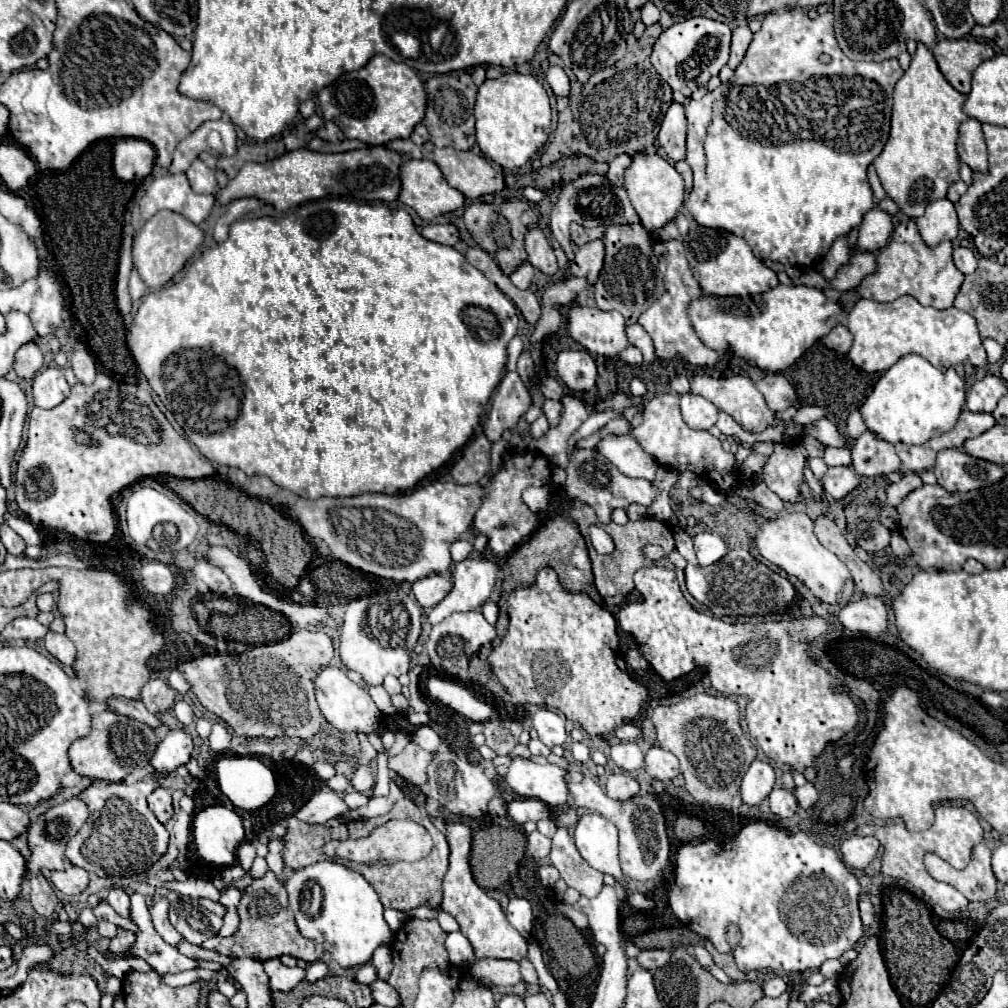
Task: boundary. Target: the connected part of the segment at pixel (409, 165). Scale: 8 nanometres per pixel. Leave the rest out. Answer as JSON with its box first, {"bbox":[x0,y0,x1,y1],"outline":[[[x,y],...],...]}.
{"bbox":[399,160,465,222],"outline":[[[405,160],[399,168],[399,178],[401,178],[401,192],[399,192],[399,202],[403,202],[405,206],[411,206],[419,218],[423,222],[431,222],[435,216],[441,216],[441,214],[447,214],[447,212],[453,212],[457,208],[463,206],[465,202],[465,196],[451,188],[447,184],[447,180],[443,178],[439,166],[435,162],[429,162],[429,160]]]}

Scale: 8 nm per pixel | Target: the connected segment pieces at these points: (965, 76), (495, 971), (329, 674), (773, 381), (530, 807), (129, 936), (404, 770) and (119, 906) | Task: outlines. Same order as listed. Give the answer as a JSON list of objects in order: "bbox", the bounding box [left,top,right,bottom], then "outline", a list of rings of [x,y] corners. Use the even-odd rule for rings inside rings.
[{"bbox":[933,38,995,94],"outline":[[[945,38],[933,46],[933,54],[943,76],[951,82],[951,86],[961,94],[969,94],[971,74],[981,62],[993,58],[995,50],[987,42]]]},{"bbox":[471,958,521,986],"outline":[[[495,958],[477,960],[471,966],[471,974],[479,982],[487,982],[495,986],[513,986],[521,980],[519,964],[515,960],[495,960]]]},{"bbox":[315,666,381,734],"outline":[[[337,666],[323,668],[323,672],[315,678],[315,692],[317,692],[317,702],[319,702],[323,716],[335,730],[371,734],[379,726],[381,712],[375,706],[375,702],[371,700],[369,692],[365,688],[361,688],[359,684],[351,682],[341,668],[337,668]]]},{"bbox":[757,374,795,410],"outline":[[[765,374],[759,382],[757,382],[759,392],[763,394],[767,406],[771,410],[785,410],[795,402],[795,388],[791,386],[791,382],[781,376],[781,374]]]},{"bbox":[507,800,551,824],"outline":[[[513,800],[507,804],[507,814],[517,822],[517,824],[525,824],[527,820],[539,822],[539,820],[550,817],[551,810],[547,804],[543,804],[541,800]]]},{"bbox":[107,928,135,958],"outline":[[[117,928],[117,936],[111,940],[111,946],[109,946],[109,952],[107,952],[107,958],[117,958],[119,954],[123,954],[127,950],[129,944],[133,944],[135,940],[135,934],[131,930],[125,930],[125,928]]]},{"bbox":[389,742,431,786],"outline":[[[409,742],[401,754],[389,758],[389,770],[405,778],[407,782],[413,782],[415,786],[423,786],[427,782],[427,766],[431,760],[431,752],[423,750],[415,742]]]},{"bbox":[107,888,129,918],"outline":[[[111,888],[109,896],[107,896],[107,904],[113,906],[113,910],[121,916],[121,918],[129,918],[129,896],[125,890],[121,888]]]}]

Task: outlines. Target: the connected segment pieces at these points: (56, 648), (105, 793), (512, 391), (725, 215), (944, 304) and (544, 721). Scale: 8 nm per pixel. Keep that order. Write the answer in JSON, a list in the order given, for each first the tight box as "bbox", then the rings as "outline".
[{"bbox":[45,630,75,666],"outline":[[[49,630],[47,636],[45,636],[45,648],[47,648],[49,654],[53,654],[61,664],[73,666],[73,662],[75,662],[75,646],[73,646],[73,642],[71,642],[65,634],[57,634],[57,632]]]},{"bbox":[67,778,169,876],"outline":[[[143,778],[133,784],[93,782],[85,788],[79,798],[87,804],[89,818],[67,842],[67,860],[97,876],[135,876],[149,870],[167,852],[169,844],[169,832],[155,814],[147,810],[147,796],[157,786],[155,778]]]},{"bbox":[485,372,531,442],"outline":[[[507,372],[493,396],[485,436],[493,442],[499,440],[503,430],[507,430],[509,426],[517,426],[517,420],[527,412],[529,406],[531,396],[527,386],[517,372]]]},{"bbox":[684,8,903,268],"outline":[[[801,8],[767,14],[761,30],[753,34],[753,42],[751,42],[743,62],[735,70],[733,80],[729,82],[729,94],[725,98],[723,110],[721,108],[715,110],[714,118],[713,105],[716,101],[721,101],[724,96],[711,96],[711,94],[704,96],[701,100],[691,99],[691,102],[685,106],[685,114],[687,114],[687,158],[685,158],[685,162],[693,168],[693,188],[684,204],[686,210],[701,226],[725,230],[745,238],[747,244],[751,246],[753,254],[761,260],[771,258],[775,262],[781,262],[783,266],[795,266],[795,268],[817,266],[829,252],[831,244],[837,238],[847,236],[853,228],[857,228],[861,224],[863,216],[875,206],[873,190],[867,182],[867,168],[881,154],[881,150],[889,138],[893,88],[901,76],[903,76],[903,68],[899,66],[897,58],[883,60],[883,62],[849,60],[837,44],[831,12],[821,14],[817,20],[811,20],[807,16],[807,12]]]},{"bbox":[859,222,963,308],"outline":[[[901,222],[885,250],[877,254],[877,270],[869,276],[863,278],[859,284],[859,294],[867,300],[875,302],[891,302],[897,300],[899,296],[913,296],[917,298],[923,306],[933,306],[933,308],[951,308],[953,300],[961,288],[963,274],[955,268],[951,260],[953,244],[951,242],[941,242],[937,248],[927,248],[915,228],[915,222]]]},{"bbox":[533,708,567,746],"outline":[[[539,708],[533,714],[533,728],[539,734],[539,740],[547,746],[563,746],[567,740],[567,732],[565,732],[565,718],[547,710],[547,708]]]}]

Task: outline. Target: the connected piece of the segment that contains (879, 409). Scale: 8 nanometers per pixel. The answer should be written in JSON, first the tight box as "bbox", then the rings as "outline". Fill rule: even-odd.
{"bbox":[859,354,965,444],"outline":[[[917,354],[903,356],[875,384],[859,408],[869,432],[889,444],[923,444],[949,432],[965,404],[965,380],[955,368],[937,368]]]}

